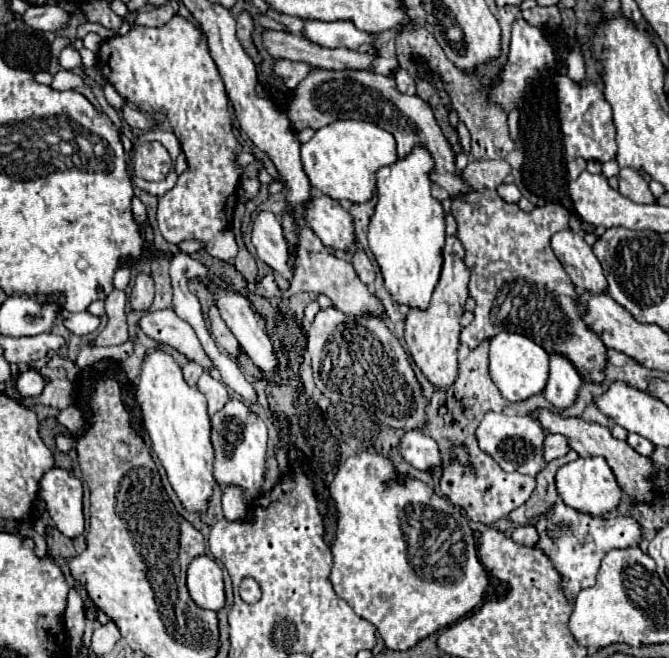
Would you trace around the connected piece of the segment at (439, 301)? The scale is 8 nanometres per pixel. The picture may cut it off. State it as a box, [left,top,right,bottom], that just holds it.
[405,237,469,389]

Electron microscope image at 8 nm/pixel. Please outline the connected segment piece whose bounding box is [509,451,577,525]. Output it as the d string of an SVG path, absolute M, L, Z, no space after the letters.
M567 453L565 457L559 457L559 461L551 461L547 463L539 473L537 473L537 487L533 491L533 495L519 507L519 509L513 509L509 513L509 519L519 523L519 525L525 525L529 521L533 521L535 517L541 517L545 515L557 501L557 489L555 489L555 473L561 465L573 461L577 457L577 453Z

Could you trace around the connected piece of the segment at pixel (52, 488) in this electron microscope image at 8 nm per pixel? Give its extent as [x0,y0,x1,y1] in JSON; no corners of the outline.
[39,467,83,539]

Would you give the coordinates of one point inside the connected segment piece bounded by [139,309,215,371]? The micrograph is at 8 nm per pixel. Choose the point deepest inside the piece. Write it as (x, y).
(166, 326)

